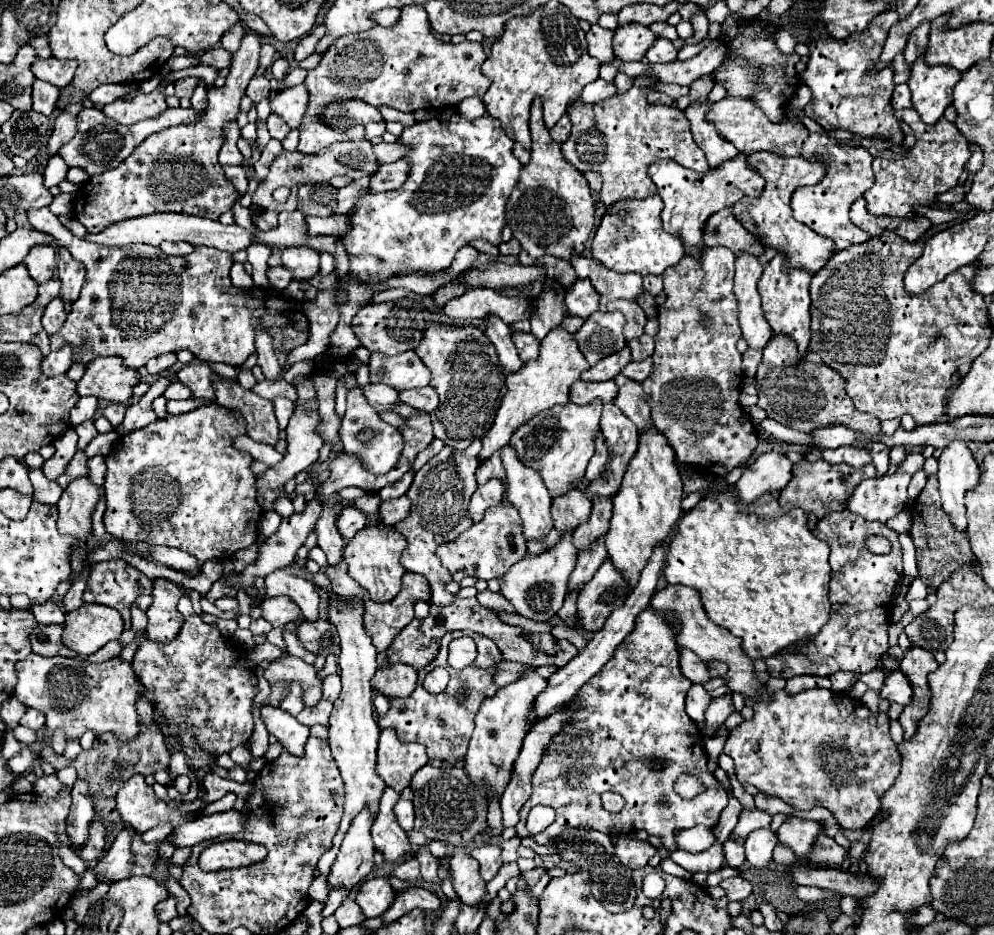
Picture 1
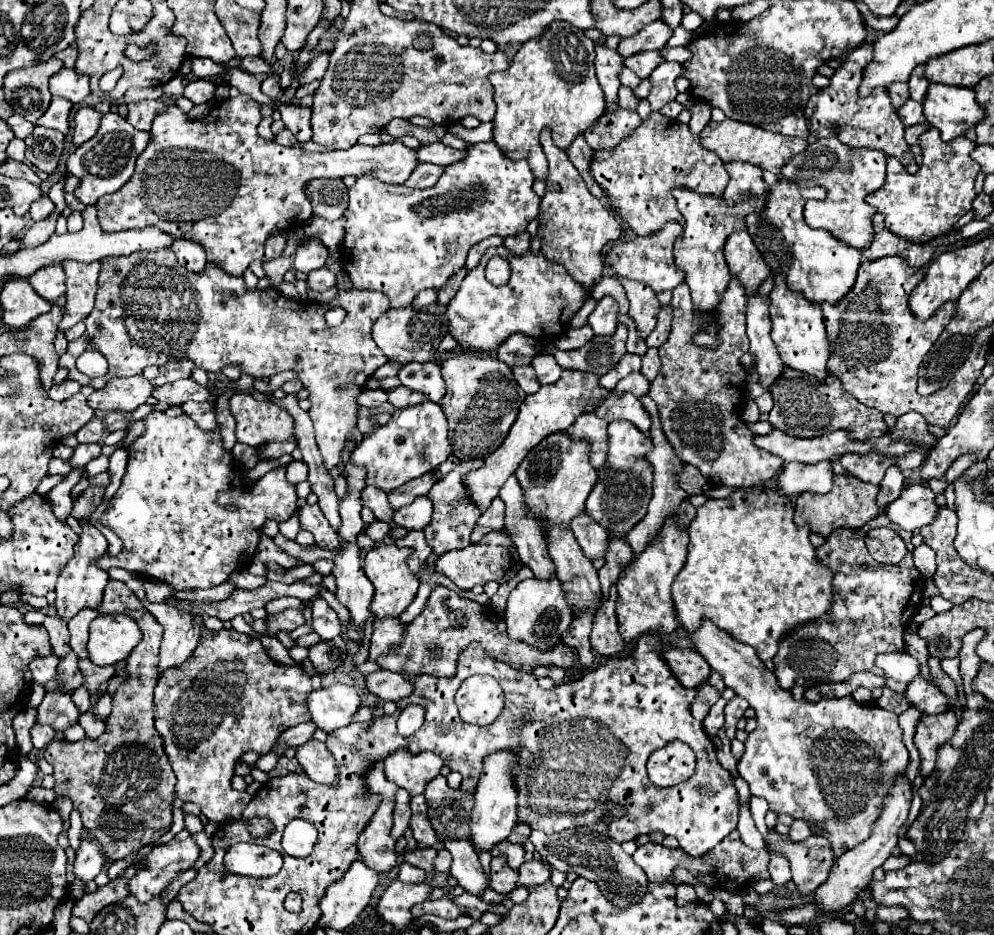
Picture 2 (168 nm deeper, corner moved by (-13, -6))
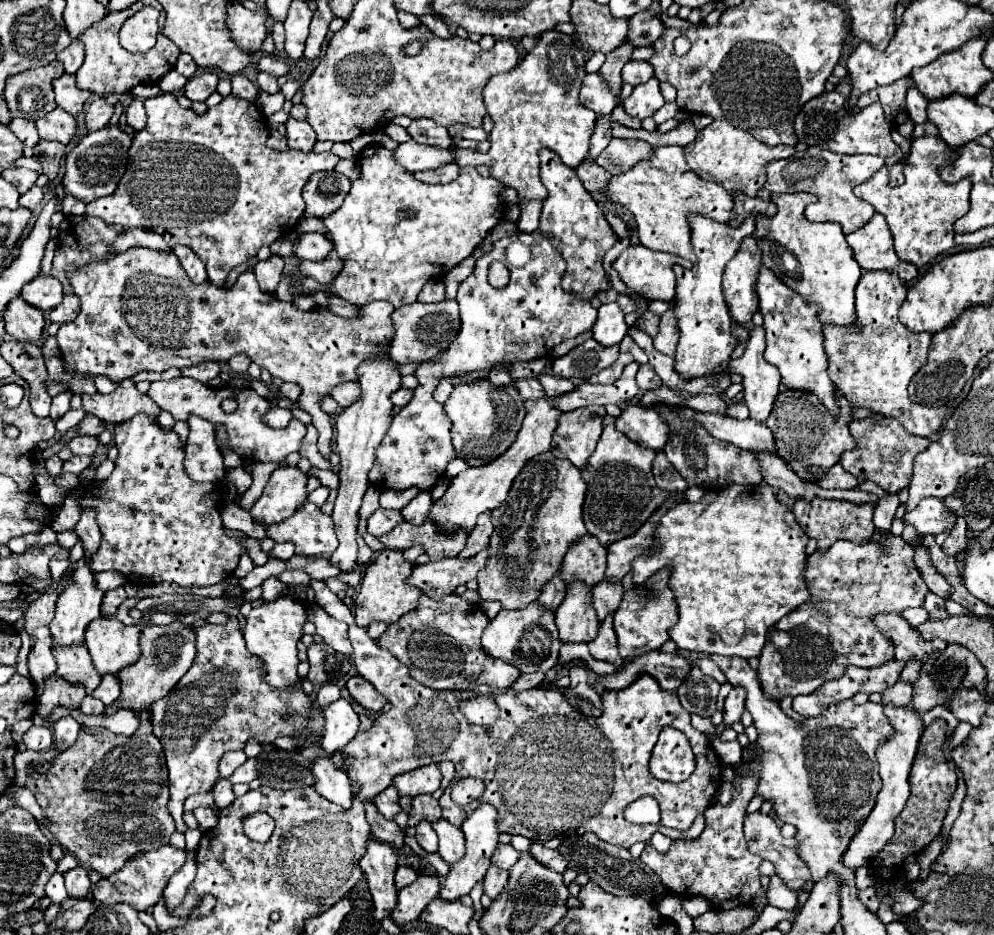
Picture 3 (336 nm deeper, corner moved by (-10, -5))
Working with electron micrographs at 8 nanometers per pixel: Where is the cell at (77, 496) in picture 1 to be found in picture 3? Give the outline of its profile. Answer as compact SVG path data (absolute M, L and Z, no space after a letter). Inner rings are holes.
M86 557L76 561L72 571L64 573L60 581L64 583L64 591L60 593L60 597L56 601L56 615L50 623L50 631L52 631L56 645L78 645L80 641L84 641L86 625L100 617L100 605L102 605L104 591L100 591L94 585L94 573L90 571Z

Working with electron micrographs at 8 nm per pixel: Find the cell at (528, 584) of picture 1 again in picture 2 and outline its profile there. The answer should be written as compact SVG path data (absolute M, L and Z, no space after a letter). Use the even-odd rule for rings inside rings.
M555 576L551 580L537 580L537 578L523 580L509 594L505 624L507 624L507 636L511 640L519 640L541 652L547 652L561 642L561 634L567 630L571 620L573 620L571 608L565 600L561 582Z

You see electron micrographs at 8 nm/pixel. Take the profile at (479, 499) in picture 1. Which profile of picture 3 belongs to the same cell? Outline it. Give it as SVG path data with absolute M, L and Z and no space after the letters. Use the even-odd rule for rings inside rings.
M486 511L486 513L482 513L482 515L478 517L476 527L474 527L472 533L468 535L466 547L464 547L464 551L460 551L458 557L472 557L472 555L476 555L478 551L486 549L492 531L494 531L494 529L492 529L492 511Z

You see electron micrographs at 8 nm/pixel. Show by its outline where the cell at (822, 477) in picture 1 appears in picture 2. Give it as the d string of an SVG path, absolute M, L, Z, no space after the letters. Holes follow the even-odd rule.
M835 476L833 490L829 494L803 492L797 498L795 524L797 526L807 524L811 528L811 532L821 534L823 538L827 538L835 528L859 530L859 528L863 528L869 520L873 520L879 514L879 508L875 506L877 490L879 490L879 486L871 486L871 484L859 482L859 478L855 478L855 476Z

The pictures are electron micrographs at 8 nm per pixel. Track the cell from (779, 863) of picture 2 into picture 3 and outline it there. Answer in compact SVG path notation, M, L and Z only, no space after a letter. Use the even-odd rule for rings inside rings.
M770 875L770 887L766 891L768 897L768 905L778 907L778 909L794 909L796 907L796 893L790 891L784 881L780 881L780 877Z

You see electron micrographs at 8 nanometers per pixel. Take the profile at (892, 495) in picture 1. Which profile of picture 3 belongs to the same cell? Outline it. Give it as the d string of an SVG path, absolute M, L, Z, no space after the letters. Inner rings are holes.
M926 497L920 501L920 505L912 511L904 513L904 521L912 525L920 535L938 535L944 529L952 529L954 517L948 511L948 507L936 499L936 497Z

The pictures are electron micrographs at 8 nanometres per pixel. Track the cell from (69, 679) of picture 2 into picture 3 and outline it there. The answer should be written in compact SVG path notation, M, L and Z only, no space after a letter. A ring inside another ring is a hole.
M52 675L44 679L44 693L38 699L36 711L42 715L48 715L56 705L64 705L68 709L80 707L84 699L84 687L82 685L70 685L60 675Z

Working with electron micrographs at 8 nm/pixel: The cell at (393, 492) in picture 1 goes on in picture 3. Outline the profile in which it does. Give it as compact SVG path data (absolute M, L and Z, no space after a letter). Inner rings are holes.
M394 489L382 491L382 495L380 495L380 507L384 507L384 509L402 509L402 507L408 505L418 493L420 493L420 489L404 489L404 491L400 491L400 493L396 493Z

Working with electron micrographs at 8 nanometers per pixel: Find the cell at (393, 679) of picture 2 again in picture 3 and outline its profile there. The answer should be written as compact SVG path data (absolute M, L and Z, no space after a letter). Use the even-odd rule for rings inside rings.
M360 675L350 677L348 683L346 683L346 687L348 687L350 695L352 695L362 707L366 707L366 709L380 711L380 709L384 707L384 703L386 703L386 697L384 697L382 693L378 693L376 687L374 687L370 681L366 681L364 677L360 677Z

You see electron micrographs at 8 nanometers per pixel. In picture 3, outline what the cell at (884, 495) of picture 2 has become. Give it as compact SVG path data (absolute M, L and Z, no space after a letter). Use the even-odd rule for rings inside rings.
M886 493L886 497L880 497L874 507L874 525L876 529L890 531L890 523L894 519L896 507L898 507L898 493Z

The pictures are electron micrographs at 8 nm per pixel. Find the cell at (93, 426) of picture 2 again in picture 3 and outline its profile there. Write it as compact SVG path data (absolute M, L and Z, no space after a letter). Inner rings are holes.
M76 435L68 447L72 449L74 455L94 455L98 449L98 439L96 437L88 437L88 435Z

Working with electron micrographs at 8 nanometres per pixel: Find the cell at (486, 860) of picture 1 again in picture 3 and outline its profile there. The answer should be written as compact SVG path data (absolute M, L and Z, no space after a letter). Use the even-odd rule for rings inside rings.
M490 865L488 873L484 877L484 891L486 891L486 895L496 899L504 891L506 883L508 883L508 871L500 869L498 865Z

